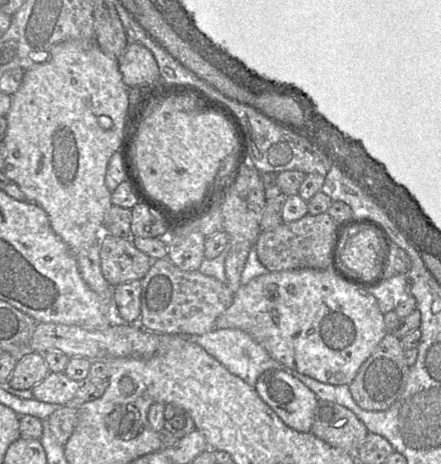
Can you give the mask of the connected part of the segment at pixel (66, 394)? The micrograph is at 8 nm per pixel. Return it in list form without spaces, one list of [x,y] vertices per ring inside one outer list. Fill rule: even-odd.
[[[50,372],[32,390],[33,398],[59,405],[71,405],[81,383],[67,377],[63,372]]]

